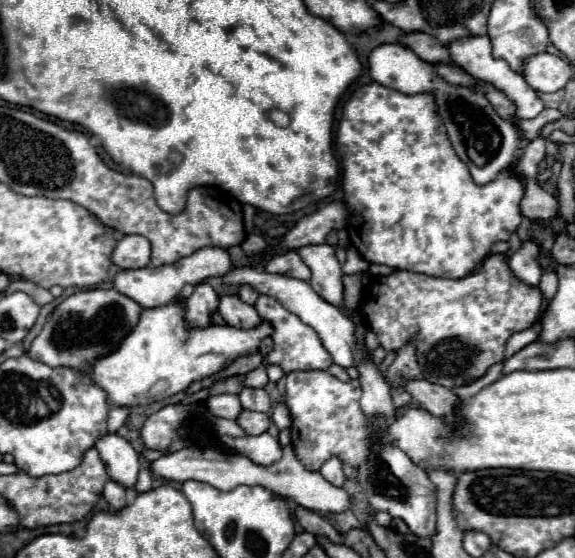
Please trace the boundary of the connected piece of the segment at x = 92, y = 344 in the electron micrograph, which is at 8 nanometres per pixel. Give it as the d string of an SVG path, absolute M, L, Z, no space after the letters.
M112 288L80 290L56 306L56 310L48 316L42 332L34 338L26 354L32 360L44 362L48 366L88 370L92 358L116 350L120 338L124 338L124 334L128 334L128 330L136 326L140 310L142 310L140 304L136 304L130 298L124 298L122 294L116 294L116 290Z

